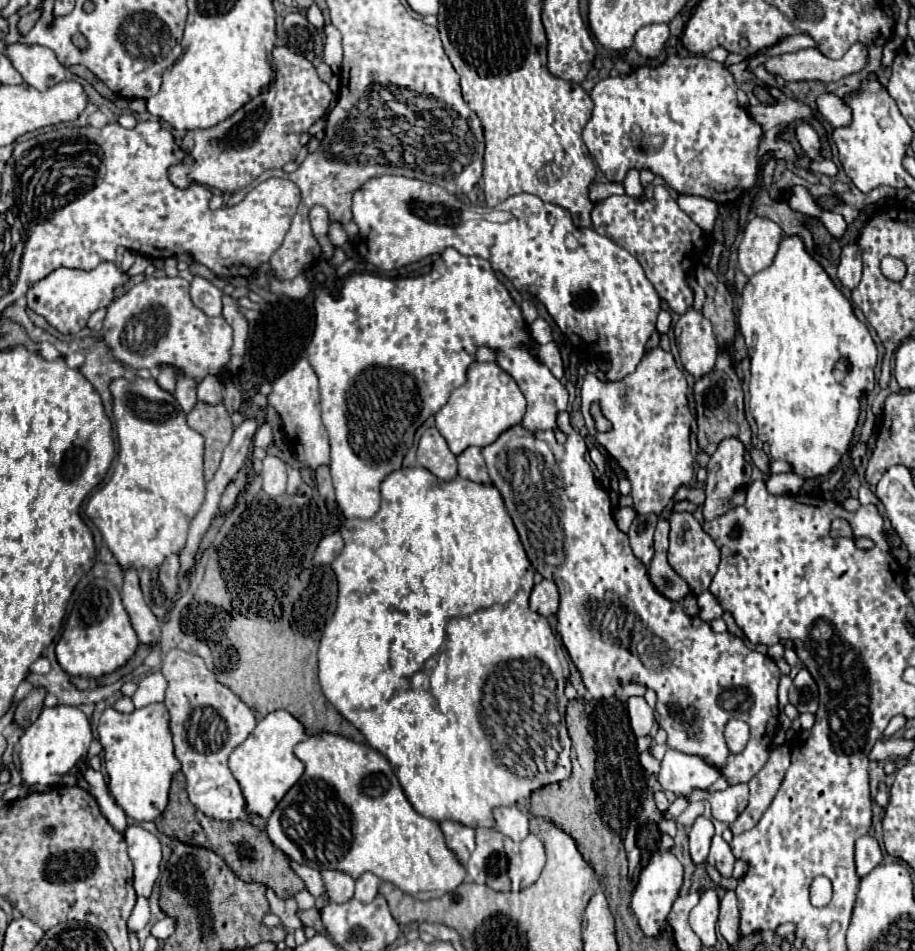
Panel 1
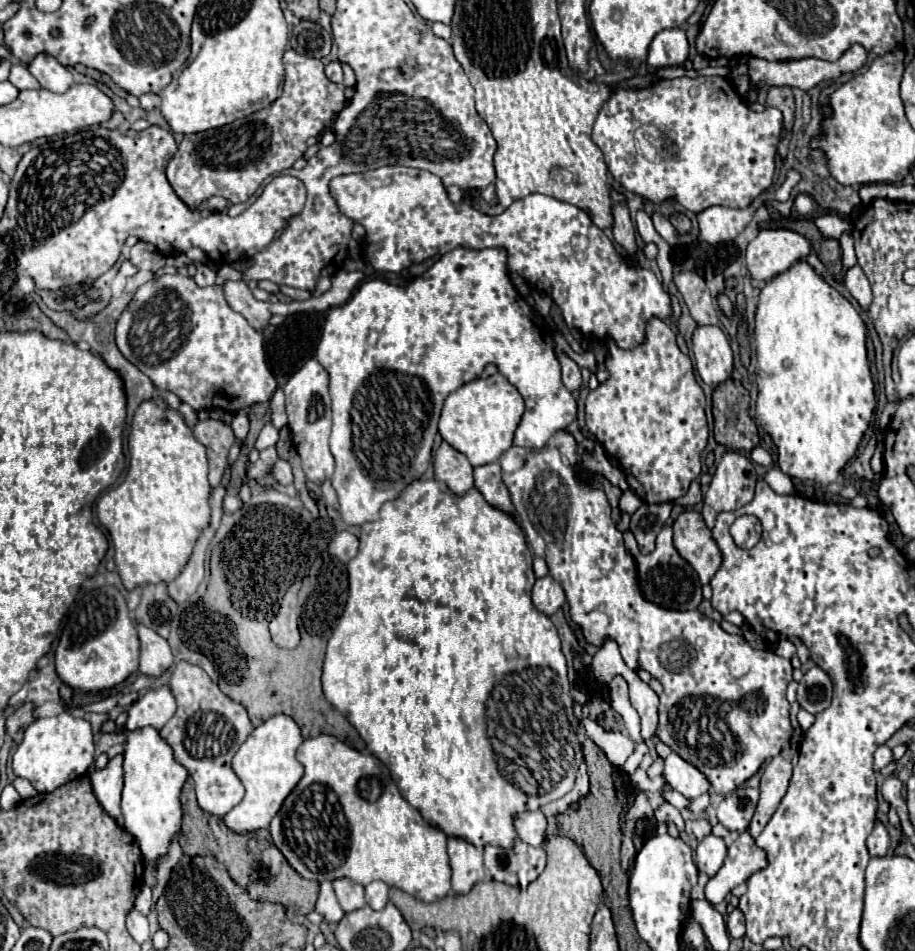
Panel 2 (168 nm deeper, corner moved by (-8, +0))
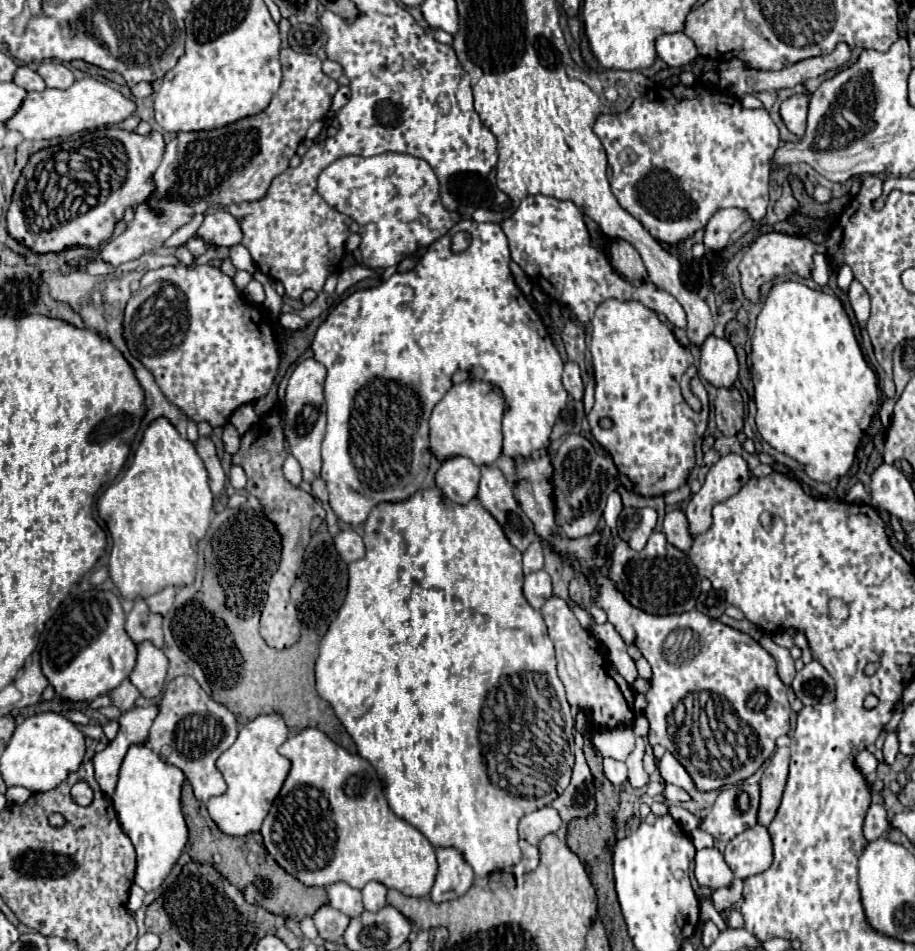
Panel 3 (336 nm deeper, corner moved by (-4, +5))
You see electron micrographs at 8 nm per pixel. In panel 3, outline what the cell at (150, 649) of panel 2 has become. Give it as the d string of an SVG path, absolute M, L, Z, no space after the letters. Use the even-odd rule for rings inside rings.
M146 641L140 643L138 647L138 661L130 675L130 681L140 691L142 697L154 699L164 687L166 669L168 669L168 659L164 651Z

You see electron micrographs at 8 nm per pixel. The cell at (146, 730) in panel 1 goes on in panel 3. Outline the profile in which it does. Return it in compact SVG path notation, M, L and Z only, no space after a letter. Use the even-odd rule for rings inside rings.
M132 745L120 767L120 779L112 801L118 821L138 855L134 883L140 885L146 893L162 885L188 843L188 827L184 825L184 815L180 809L182 783L184 773L174 765L166 765L146 745Z

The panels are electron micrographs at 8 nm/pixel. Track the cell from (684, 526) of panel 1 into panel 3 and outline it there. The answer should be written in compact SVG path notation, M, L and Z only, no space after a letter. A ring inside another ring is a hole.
M674 509L674 511L666 513L666 517L664 517L664 535L680 551L688 551L690 549L692 535L688 533L686 515L680 509Z

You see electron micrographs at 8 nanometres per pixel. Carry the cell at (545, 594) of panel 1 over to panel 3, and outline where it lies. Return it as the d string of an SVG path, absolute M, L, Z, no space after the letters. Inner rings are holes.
M536 571L524 577L524 597L530 603L530 607L540 609L550 595L552 595L552 581L546 571Z

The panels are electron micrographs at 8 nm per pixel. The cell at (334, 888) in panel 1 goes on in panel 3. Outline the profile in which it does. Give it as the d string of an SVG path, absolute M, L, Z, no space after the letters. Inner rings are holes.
M334 883L330 887L326 887L328 891L328 899L330 899L330 907L342 911L348 917L358 917L364 907L362 907L362 895L358 889L346 885L346 883Z

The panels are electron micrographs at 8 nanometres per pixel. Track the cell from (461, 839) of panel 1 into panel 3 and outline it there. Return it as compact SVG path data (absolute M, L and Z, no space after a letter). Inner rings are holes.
M452 847L436 849L436 857L438 857L438 873L430 889L430 899L434 903L458 899L472 887L474 871L464 861L462 853Z

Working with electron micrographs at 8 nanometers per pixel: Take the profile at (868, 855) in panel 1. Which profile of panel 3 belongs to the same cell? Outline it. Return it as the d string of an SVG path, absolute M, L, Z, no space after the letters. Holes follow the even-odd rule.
M872 803L864 821L864 835L868 841L874 841L878 837L884 835L886 827L890 825L888 817L886 817L886 809L882 803Z

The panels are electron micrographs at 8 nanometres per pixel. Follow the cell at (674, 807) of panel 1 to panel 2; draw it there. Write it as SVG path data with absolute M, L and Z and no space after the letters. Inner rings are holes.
M664 802L664 804L656 810L656 818L658 818L658 822L664 822L664 824L674 822L674 824L678 826L678 830L684 830L684 820L682 820L682 816L680 816L680 810L674 808L674 806L668 804L668 802Z

